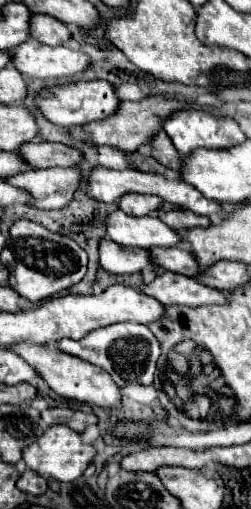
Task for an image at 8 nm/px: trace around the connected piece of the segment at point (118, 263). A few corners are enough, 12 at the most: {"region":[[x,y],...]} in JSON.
{"region":[[99,240],[99,264],[111,274],[159,272],[147,250]]}

